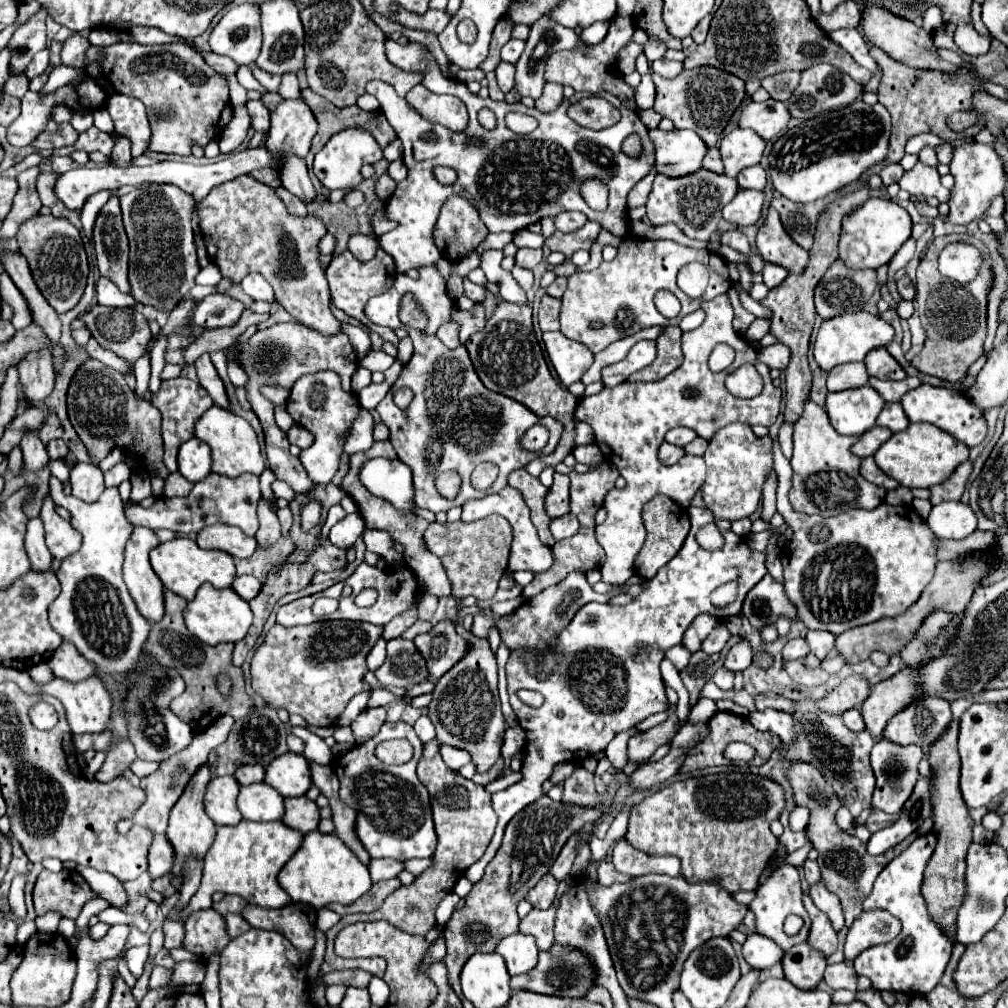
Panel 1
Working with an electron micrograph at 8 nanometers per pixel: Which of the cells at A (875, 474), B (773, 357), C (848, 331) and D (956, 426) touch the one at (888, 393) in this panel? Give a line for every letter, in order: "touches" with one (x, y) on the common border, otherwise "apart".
A: apart
B: apart
C: apart
D: touches (909, 390)

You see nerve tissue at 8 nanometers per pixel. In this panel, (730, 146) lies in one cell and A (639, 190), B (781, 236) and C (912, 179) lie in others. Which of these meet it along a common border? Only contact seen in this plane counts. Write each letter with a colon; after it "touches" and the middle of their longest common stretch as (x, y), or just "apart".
A: apart
B: apart
C: apart

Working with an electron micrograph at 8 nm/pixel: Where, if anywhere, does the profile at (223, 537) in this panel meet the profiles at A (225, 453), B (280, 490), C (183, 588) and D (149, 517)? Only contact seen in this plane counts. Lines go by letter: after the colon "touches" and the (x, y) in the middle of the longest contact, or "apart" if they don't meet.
A: apart
B: apart
C: touches (213, 549)
D: touches (228, 524)

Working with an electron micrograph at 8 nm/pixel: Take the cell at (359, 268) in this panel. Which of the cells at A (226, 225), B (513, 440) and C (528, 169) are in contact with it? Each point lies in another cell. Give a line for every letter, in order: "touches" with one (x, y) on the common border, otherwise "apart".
A: touches (328, 286)
B: touches (374, 296)
C: touches (391, 258)

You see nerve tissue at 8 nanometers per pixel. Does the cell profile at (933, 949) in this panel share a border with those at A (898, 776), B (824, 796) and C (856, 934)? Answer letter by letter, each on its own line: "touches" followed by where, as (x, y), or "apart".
A: apart
B: touches (884, 867)
C: touches (884, 940)

